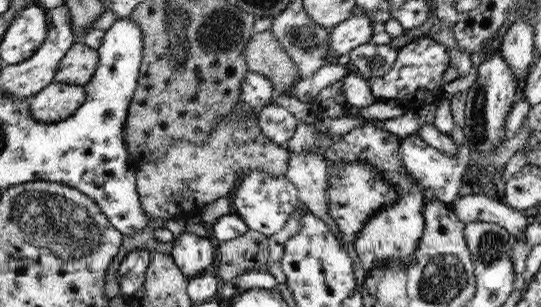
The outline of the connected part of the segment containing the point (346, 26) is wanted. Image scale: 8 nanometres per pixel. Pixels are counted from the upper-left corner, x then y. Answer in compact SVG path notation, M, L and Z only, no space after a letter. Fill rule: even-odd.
M350 17L331 28L328 50L340 61L346 59L351 50L368 42L376 30L367 17Z

